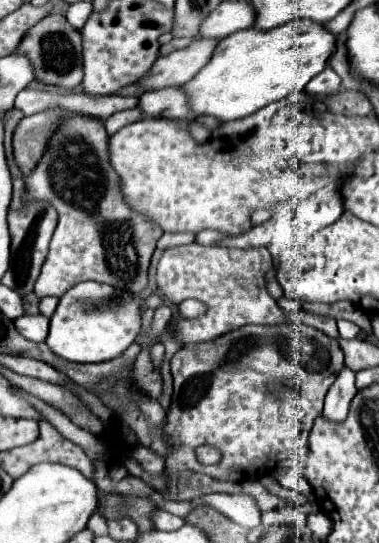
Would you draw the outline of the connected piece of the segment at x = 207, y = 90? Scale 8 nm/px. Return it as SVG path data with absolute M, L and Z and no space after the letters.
M291 20L267 32L257 28L239 30L223 38L219 46L215 48L211 62L191 82L183 86L185 92L189 94L189 106L193 108L195 116L207 114L207 116L215 116L221 122L245 118L257 112L259 108L281 100L283 96L295 90L303 90L313 76L317 76L329 66L329 58L335 54L335 42L337 42L337 36L329 32L323 24L313 20Z

